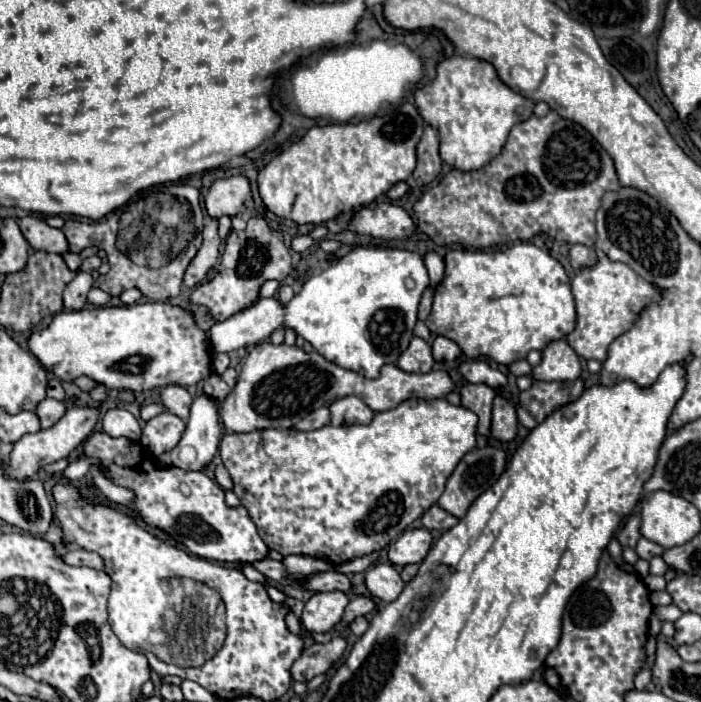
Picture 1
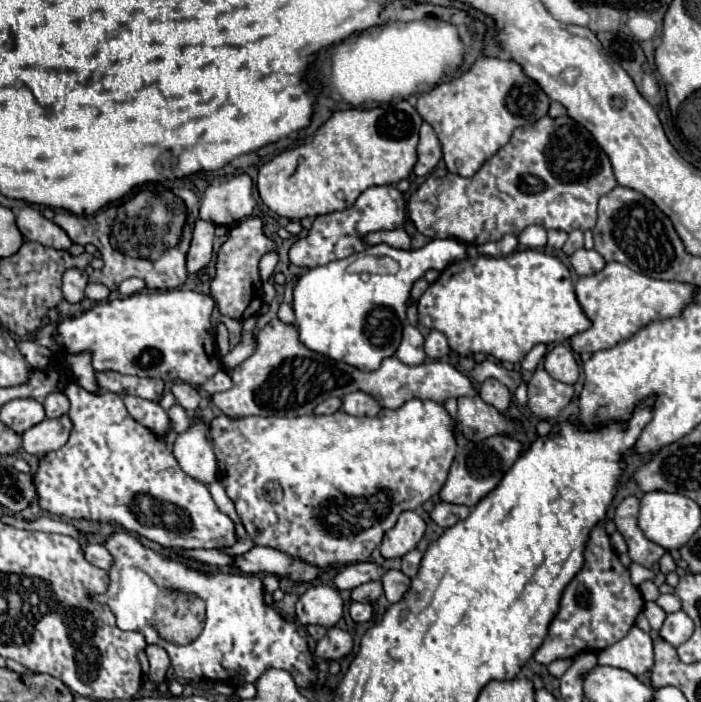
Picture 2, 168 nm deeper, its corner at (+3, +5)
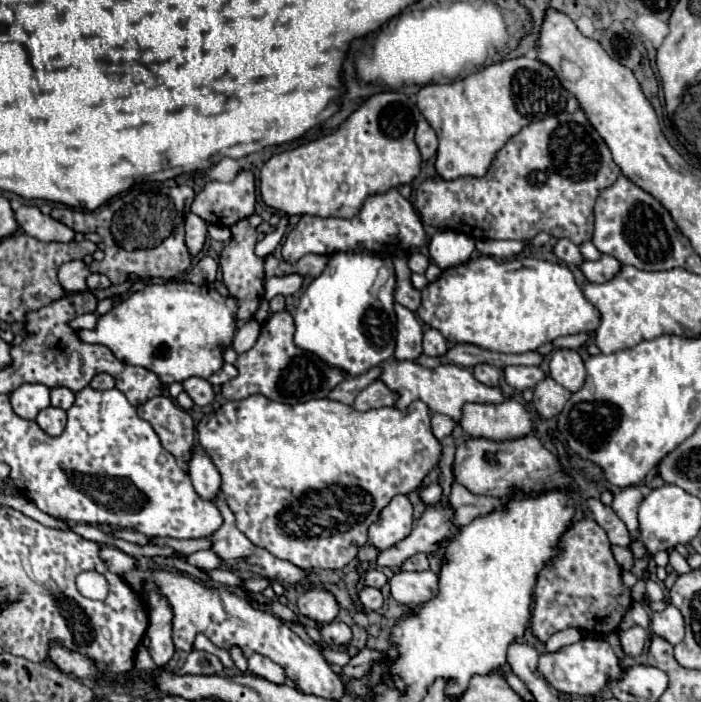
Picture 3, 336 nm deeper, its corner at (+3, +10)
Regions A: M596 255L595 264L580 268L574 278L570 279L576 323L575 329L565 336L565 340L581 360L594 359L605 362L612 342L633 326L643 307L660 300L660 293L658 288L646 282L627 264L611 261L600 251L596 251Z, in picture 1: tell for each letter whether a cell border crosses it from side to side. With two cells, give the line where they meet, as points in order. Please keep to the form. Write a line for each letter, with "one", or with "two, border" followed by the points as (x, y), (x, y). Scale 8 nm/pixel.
A: one

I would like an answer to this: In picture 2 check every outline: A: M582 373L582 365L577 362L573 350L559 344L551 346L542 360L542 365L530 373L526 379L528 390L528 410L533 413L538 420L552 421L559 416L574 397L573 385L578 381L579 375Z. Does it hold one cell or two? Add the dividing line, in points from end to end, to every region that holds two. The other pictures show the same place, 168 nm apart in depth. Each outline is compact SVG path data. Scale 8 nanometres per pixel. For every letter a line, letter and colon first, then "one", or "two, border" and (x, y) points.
A: two, border (541, 365), (553, 378), (572, 385)

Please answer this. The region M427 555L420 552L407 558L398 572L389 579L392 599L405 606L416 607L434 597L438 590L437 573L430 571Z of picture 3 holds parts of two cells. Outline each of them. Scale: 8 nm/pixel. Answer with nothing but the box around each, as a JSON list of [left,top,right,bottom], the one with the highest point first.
[[400,552,429,571],[387,571,438,607]]

